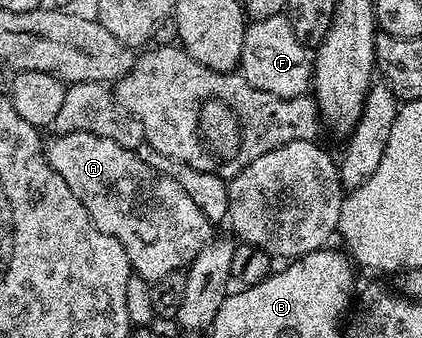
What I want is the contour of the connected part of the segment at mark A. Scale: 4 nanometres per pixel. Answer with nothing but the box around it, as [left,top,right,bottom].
[46,130,214,284]

